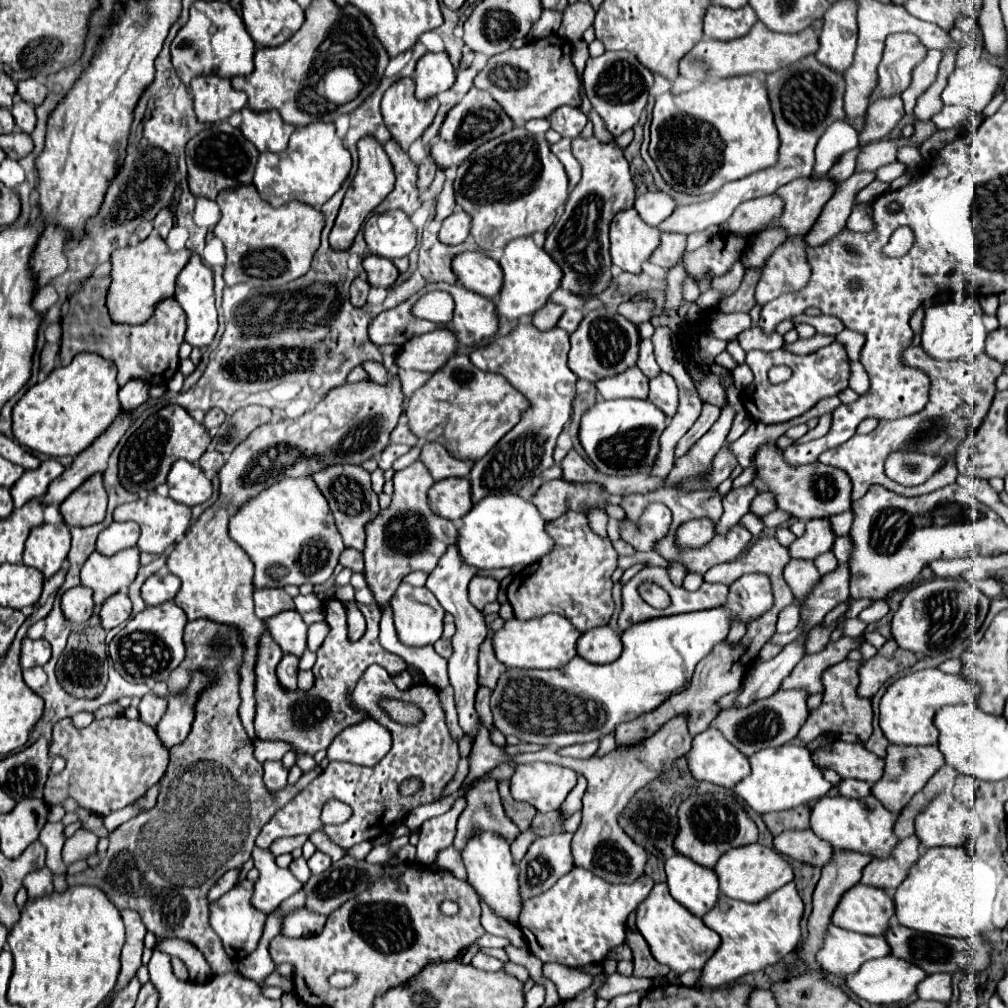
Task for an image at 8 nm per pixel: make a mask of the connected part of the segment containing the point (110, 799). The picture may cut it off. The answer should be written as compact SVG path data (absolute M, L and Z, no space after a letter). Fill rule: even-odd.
M124 716L94 720L82 730L74 728L70 720L60 720L54 724L50 756L62 756L66 768L62 774L50 774L44 800L56 806L66 798L74 798L78 806L98 816L116 812L144 796L160 780L169 763L168 748L156 738L156 732L144 722Z

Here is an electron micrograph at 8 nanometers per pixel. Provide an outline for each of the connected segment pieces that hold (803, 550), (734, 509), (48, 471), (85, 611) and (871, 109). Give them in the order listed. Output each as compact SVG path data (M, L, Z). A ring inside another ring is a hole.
M808 520L806 534L796 538L790 546L790 558L794 560L814 560L824 552L830 552L834 544L834 534L830 530L828 520Z
M748 484L742 488L734 488L724 496L724 514L718 522L718 532L724 534L728 532L728 528L732 524L736 524L746 512L750 512L750 504L752 500L760 494L760 490L756 488L756 484Z
M54 458L44 460L36 470L26 470L20 480L10 488L14 506L20 508L24 506L28 500L32 498L40 498L46 494L48 484L58 478L64 472L64 466L60 462L56 462Z
M76 586L62 594L62 612L70 622L86 622L92 616L94 602L92 602L92 590L84 586Z
M900 94L890 98L882 98L882 102L874 102L868 106L868 128L860 134L860 142L876 142L882 140L904 116L904 106Z

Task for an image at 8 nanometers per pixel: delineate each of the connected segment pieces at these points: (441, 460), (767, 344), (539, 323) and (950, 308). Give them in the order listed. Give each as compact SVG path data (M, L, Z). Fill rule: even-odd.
M436 442L424 444L420 460L424 460L424 466L430 470L434 480L444 480L450 476L468 476L474 464L472 460L456 460L442 444Z
M752 326L750 330L742 332L738 336L738 342L740 342L740 346L742 346L744 352L748 352L748 350L764 350L764 352L770 352L770 350L782 348L782 336L778 332L766 334L760 326Z
M548 302L544 308L540 308L534 318L532 318L532 324L540 330L550 330L556 326L556 322L560 320L564 312L564 306L562 304L554 304L554 302Z
M966 298L962 304L946 302L926 308L922 320L922 348L936 360L974 358L984 352L984 340L988 336L982 324L982 308L976 298Z

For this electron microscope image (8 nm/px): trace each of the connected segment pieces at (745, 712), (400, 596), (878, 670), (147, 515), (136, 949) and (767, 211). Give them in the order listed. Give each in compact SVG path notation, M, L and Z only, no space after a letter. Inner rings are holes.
M780 690L774 696L750 704L748 708L728 708L722 710L716 720L712 720L712 728L720 730L722 736L734 744L744 756L752 756L754 752L770 746L782 746L798 736L798 730L808 718L808 692L804 690Z
M400 584L390 606L394 610L394 626L398 638L406 646L434 644L442 636L444 608L428 588Z
M894 638L886 640L886 644L878 650L878 654L874 658L862 662L858 696L860 698L872 698L888 678L914 666L916 662L918 662L916 654L902 650Z
M150 494L146 500L136 500L136 502L130 502L130 504L122 504L114 510L114 520L116 522L132 520L140 526L138 548L142 552L154 552L154 554L162 554L170 544L174 544L188 530L190 518L192 518L192 510L188 506L178 504L172 498L162 498L158 494Z
M124 908L124 910L120 910L120 914L122 914L122 920L124 920L124 924L126 924L126 944L124 944L124 950L122 950L122 970L120 970L120 976L118 976L118 982L116 982L114 992L116 992L118 988L124 988L124 984L128 984L130 978L132 978L132 976L136 974L136 970L140 968L140 964L142 964L142 950L144 950L144 936L146 936L144 922L140 920L140 914L138 914L136 910Z
M766 196L766 198L756 198L750 202L744 202L732 218L722 226L722 230L728 232L758 232L764 228L772 218L778 218L782 214L782 202L776 196Z

